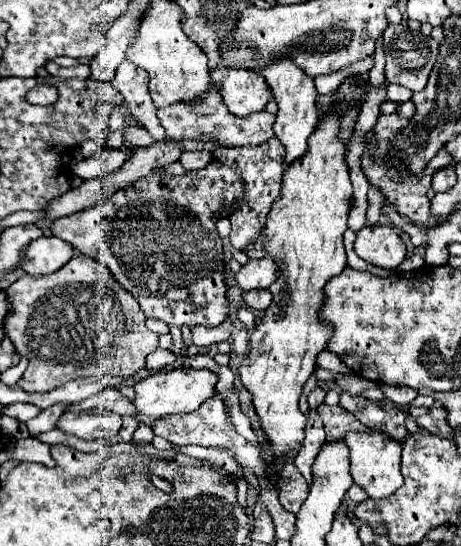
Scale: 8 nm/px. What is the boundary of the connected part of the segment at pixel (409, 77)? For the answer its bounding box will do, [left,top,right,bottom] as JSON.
[384,25,438,91]

